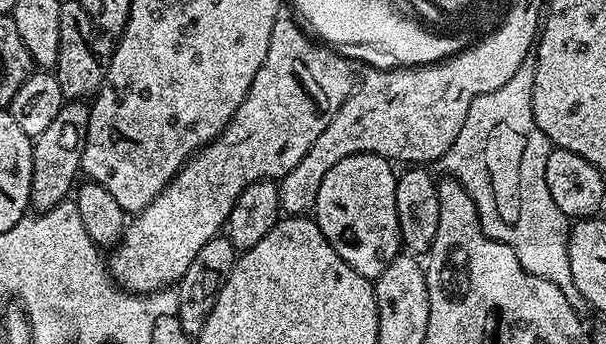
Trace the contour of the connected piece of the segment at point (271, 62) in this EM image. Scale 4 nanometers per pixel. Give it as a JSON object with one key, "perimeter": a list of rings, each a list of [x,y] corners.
{"perimeter":[[[291,18],[275,19],[265,64],[253,76],[241,108],[237,108],[227,127],[208,146],[192,154],[170,184],[126,223],[122,237],[110,251],[111,259],[105,262],[115,285],[132,293],[153,294],[178,284],[201,247],[226,227],[237,196],[249,184],[278,180],[293,172],[355,89],[357,74],[355,78],[352,63],[328,45],[320,44]]]}

